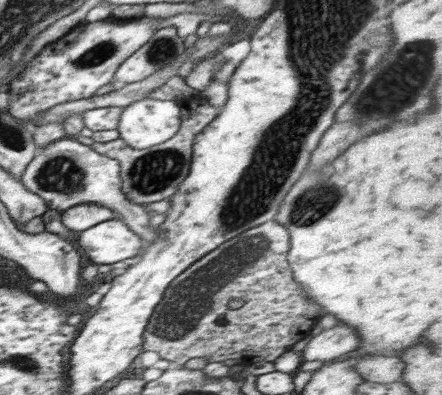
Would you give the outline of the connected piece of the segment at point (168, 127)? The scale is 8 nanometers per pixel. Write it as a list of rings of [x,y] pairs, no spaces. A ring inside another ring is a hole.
[[[146,97],[123,108],[117,129],[126,145],[148,149],[174,137],[180,126],[181,107],[177,101]]]

